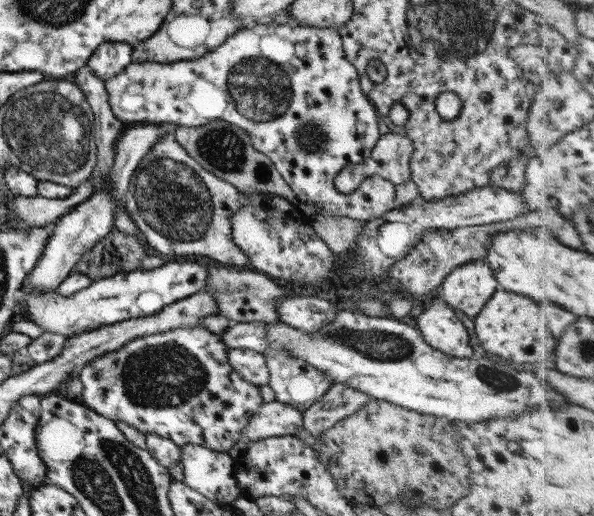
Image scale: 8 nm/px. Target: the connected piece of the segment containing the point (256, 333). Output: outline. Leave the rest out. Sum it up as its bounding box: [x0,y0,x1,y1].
[218,320,268,353]

